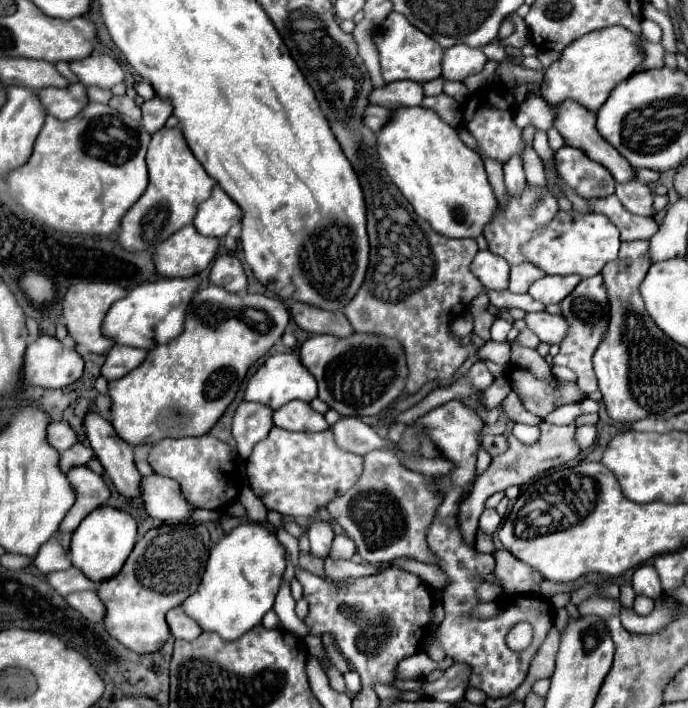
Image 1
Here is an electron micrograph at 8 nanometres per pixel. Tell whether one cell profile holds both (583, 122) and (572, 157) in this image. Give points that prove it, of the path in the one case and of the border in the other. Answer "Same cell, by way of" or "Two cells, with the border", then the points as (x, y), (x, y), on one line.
Two cells, with the border (565, 145), (583, 150), (584, 154), (588, 155), (588, 158), (605, 166), (612, 173), (617, 183)

